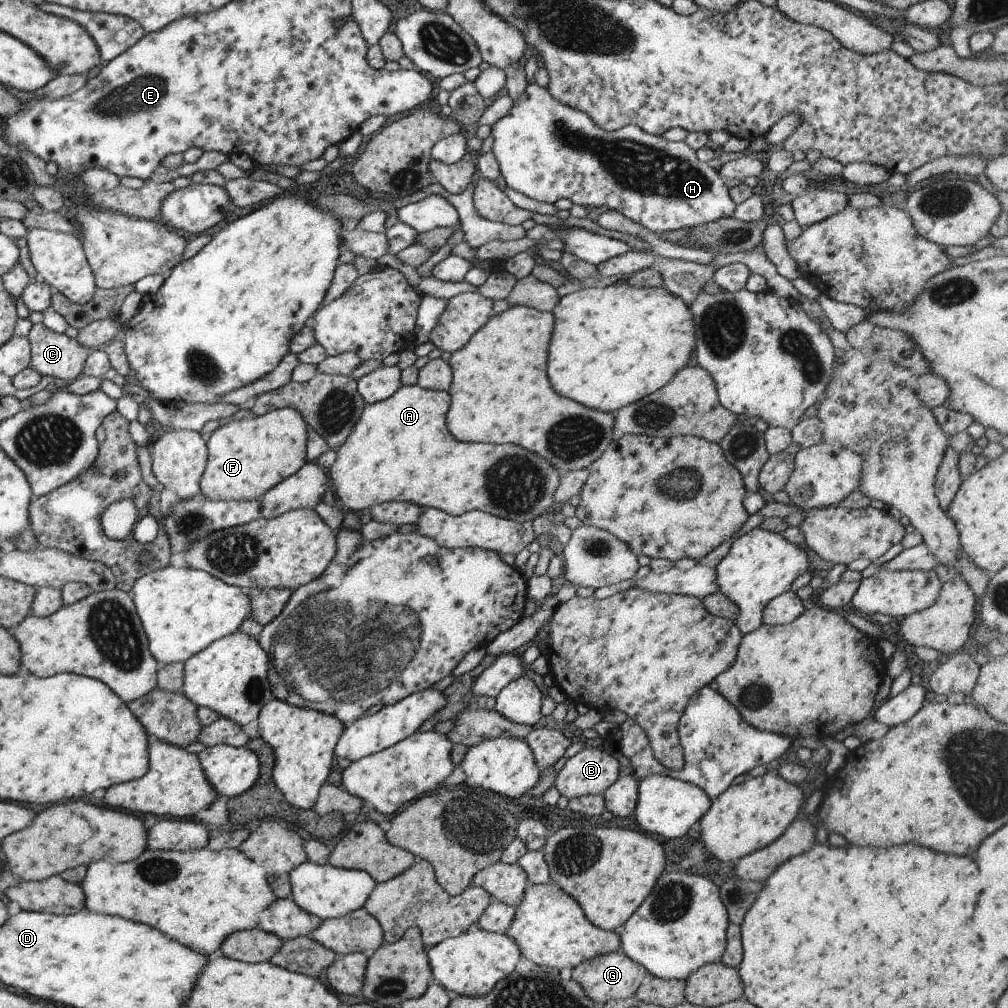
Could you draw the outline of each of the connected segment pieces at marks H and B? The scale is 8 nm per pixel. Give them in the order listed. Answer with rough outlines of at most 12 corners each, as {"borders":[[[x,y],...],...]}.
{"borders":[[[526,85],[490,122],[507,187],[654,233],[731,217],[683,141]],[[585,747],[559,769],[554,787],[568,800],[602,794],[617,780],[618,760]]]}

